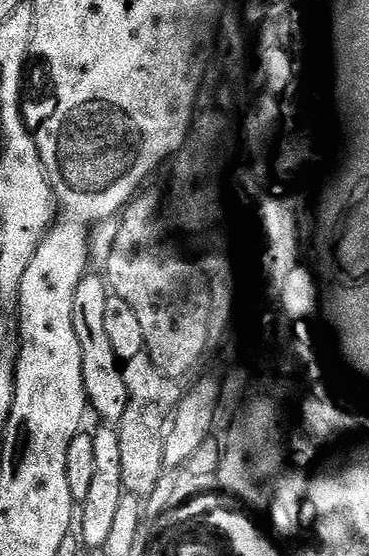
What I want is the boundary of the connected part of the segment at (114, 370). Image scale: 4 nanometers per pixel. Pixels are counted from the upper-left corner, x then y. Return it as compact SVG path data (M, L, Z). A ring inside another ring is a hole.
M95 271L88 272L87 276L77 283L77 292L73 294L73 331L77 331L77 343L81 343L81 375L85 379L85 391L87 392L87 404L92 414L96 413L103 423L118 423L125 415L127 406L127 388L123 378L121 363L117 355L113 355L113 346L109 344L109 338L105 331L104 312L105 299L109 295L109 286L102 276Z

